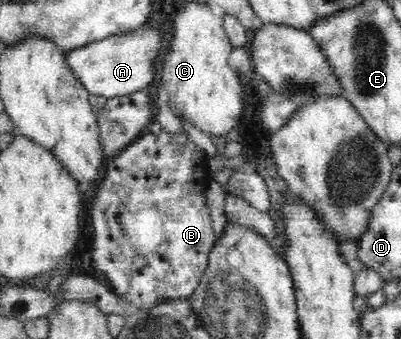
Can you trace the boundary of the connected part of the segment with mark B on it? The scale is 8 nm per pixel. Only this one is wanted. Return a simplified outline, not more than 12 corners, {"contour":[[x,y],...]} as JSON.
{"contour":[[153,127],[106,163],[92,266],[138,311],[191,297],[208,156]]}

